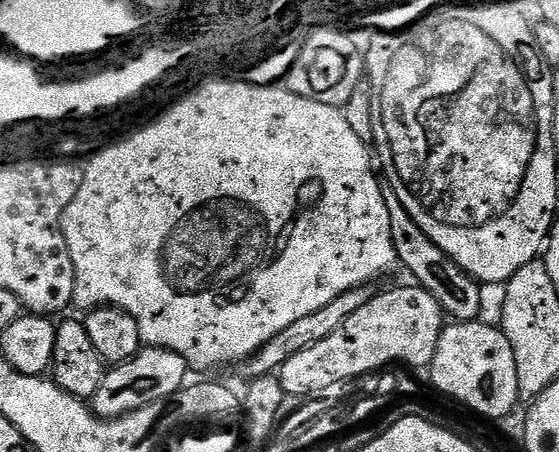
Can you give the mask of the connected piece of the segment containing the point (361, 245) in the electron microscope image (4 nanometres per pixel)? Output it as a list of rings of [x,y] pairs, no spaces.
[[[212,85],[210,88],[204,89],[204,93],[192,97],[192,101],[184,101],[184,105],[180,105],[180,109],[175,109],[168,117],[164,117],[164,121],[160,121],[160,125],[156,125],[156,129],[148,129],[148,133],[140,133],[140,137],[136,137],[136,141],[128,141],[128,145],[120,145],[120,149],[112,149],[112,153],[104,153],[104,157],[96,157],[96,161],[92,161],[92,169],[88,169],[88,177],[78,187],[78,195],[74,195],[74,199],[70,199],[70,207],[66,207],[66,215],[62,219],[62,235],[66,239],[66,247],[70,251],[70,259],[74,263],[76,272],[75,308],[91,311],[99,309],[101,305],[113,305],[115,309],[126,311],[132,316],[134,323],[138,323],[138,335],[145,346],[174,351],[178,355],[182,355],[182,359],[186,359],[186,363],[193,370],[216,369],[219,365],[232,365],[235,361],[243,363],[249,357],[253,357],[263,345],[270,343],[270,339],[274,339],[274,335],[278,335],[278,331],[286,331],[286,327],[290,327],[290,323],[294,323],[294,319],[314,315],[314,311],[322,311],[322,307],[326,307],[326,303],[338,299],[338,295],[359,285],[372,285],[383,273],[390,272],[394,267],[397,268],[396,252],[390,235],[390,211],[386,211],[386,203],[382,199],[381,184],[382,181],[374,168],[374,157],[369,146],[364,145],[362,139],[358,139],[358,135],[354,135],[350,123],[346,123],[343,112],[337,106],[314,103],[314,99],[302,99],[302,95],[294,95],[289,89],[283,87],[244,89],[244,85]]]

